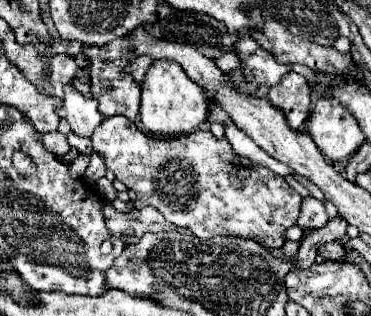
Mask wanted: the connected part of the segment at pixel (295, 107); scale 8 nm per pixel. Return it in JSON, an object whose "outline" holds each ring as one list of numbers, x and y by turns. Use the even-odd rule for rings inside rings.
{"outline":[[288,72,276,86,272,86,272,104,284,112,292,130,300,130,310,112,310,88,306,78]]}

